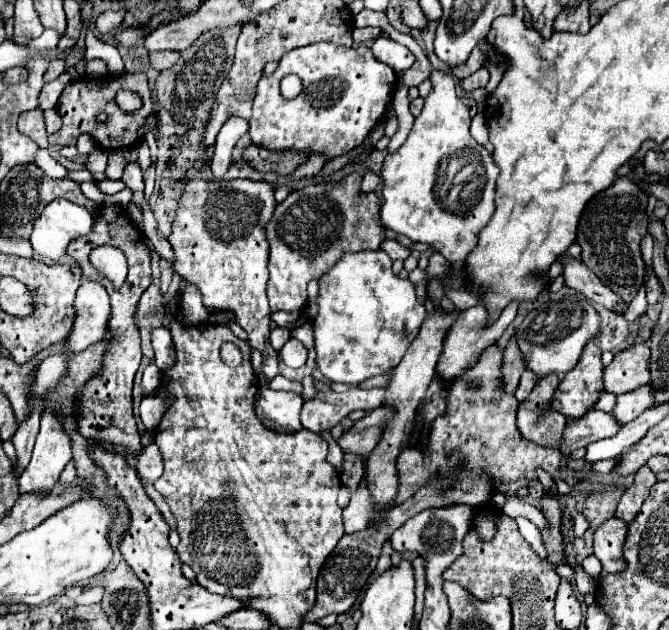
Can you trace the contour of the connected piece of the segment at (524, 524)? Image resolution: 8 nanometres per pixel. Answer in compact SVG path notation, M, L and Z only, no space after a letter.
M518 517L516 523L518 523L518 527L520 527L520 533L524 535L524 539L528 539L528 543L530 543L530 545L534 547L534 551L540 555L540 559L544 559L544 563L550 563L550 561L546 559L546 549L544 549L544 543L542 543L540 529L538 529L534 523L530 523L528 519L522 519L522 517Z

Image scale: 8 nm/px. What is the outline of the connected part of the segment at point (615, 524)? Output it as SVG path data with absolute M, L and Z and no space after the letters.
M614 516L606 519L594 531L594 555L600 561L606 561L606 567L602 569L598 577L594 578L595 585L598 585L602 575L616 573L624 567L624 559L622 559L624 539L626 539L626 523Z

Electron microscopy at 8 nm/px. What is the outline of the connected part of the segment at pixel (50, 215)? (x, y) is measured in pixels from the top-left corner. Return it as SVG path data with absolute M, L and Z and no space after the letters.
M66 199L48 203L34 223L30 243L40 257L58 261L72 239L86 235L94 219L86 207Z

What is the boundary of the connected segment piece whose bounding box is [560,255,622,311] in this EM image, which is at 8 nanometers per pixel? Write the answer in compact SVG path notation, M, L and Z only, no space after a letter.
M562 255L560 259L564 263L564 279L570 289L576 289L594 303L602 303L610 311L616 311L622 299L614 291L610 291L582 261L576 261L568 255Z

